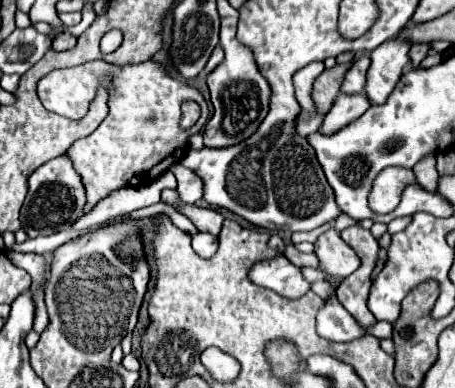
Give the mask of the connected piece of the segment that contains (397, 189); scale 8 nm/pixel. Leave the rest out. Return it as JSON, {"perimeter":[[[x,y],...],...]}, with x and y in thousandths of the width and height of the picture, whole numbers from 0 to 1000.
{"perimeter":[[[875,428],[846,433],[820,466],[809,510],[813,539],[831,552],[864,544],[899,474],[912,474],[908,438],[886,438],[886,430]]]}

